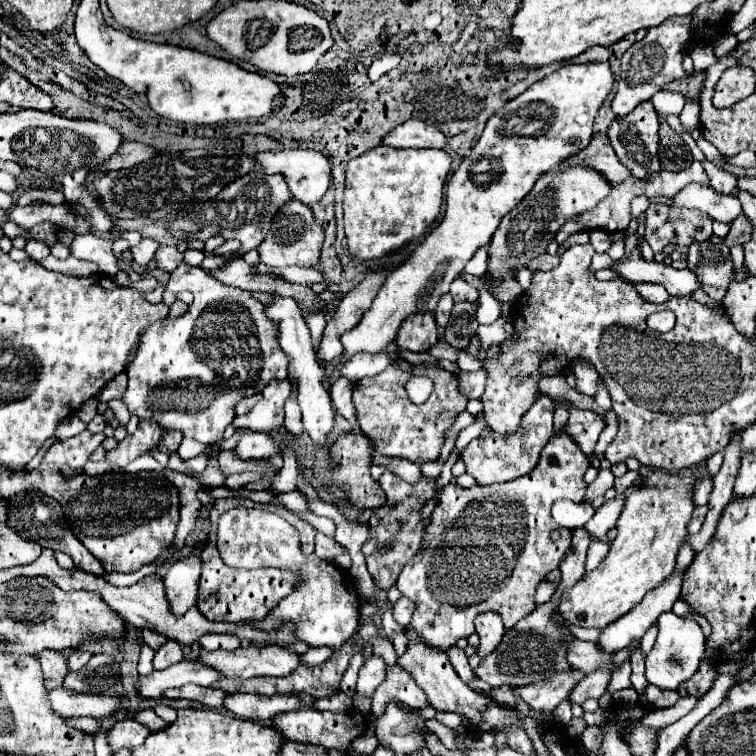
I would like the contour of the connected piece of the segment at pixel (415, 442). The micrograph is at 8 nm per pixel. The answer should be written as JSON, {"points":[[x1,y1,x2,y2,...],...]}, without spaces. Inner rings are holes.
{"points":[[387,366,383,372,361,378,353,384,353,404,357,408,357,422,361,434,367,436,373,442,375,450,383,456,401,456,415,464,437,460,441,454,441,446,445,442,445,434,453,426,457,414,465,410,467,398,459,392,459,382,455,374,435,370,435,390,429,398,429,406,415,406,405,392,407,380,407,372,403,372,397,366]]}

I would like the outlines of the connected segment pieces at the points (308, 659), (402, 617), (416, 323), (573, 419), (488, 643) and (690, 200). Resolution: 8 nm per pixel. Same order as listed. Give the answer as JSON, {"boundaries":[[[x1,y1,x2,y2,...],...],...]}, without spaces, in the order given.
{"boundaries":[[[309,648,305,654,299,656,299,660,303,660,303,664,307,666,317,666,321,662,327,660,327,656,331,656,333,650,331,648]],[[401,596,401,600,393,606,393,616,395,616,395,620,397,620,401,626,407,626,409,620,411,620,413,610,415,610,415,602,409,600,409,598,405,598,405,596]],[[431,312,409,316,399,330,401,332,397,334,395,344,409,352,427,352,439,340,435,318]],[[570,406,565,432,575,440,575,444,579,444,579,448,585,456,593,454,593,448,595,448,597,438,603,428,605,428,605,422,599,414]],[[483,612,475,618,475,632,481,638,481,646,479,646,479,658,485,658,503,638,505,628,501,622,501,616,497,612]],[[687,184,679,196,673,196,671,204,675,208,695,208,709,214,715,222,733,222,741,214,741,204,733,194,721,194,711,186]]]}

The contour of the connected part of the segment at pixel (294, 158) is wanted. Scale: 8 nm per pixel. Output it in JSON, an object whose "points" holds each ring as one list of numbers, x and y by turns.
{"points":[[273,150,273,152,257,152,255,154,255,170,261,170,265,174,283,174,287,178,287,186,291,194,307,204,309,208,319,202,325,194,325,190,331,184,331,160,325,158,321,152,315,150]]}

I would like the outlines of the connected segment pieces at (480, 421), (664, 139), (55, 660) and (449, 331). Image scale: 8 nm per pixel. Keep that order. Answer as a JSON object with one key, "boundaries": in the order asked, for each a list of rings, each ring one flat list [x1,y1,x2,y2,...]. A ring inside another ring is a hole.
{"boundaries":[[[483,411,476,415,476,422,470,427,463,429,458,436,458,439,455,443,458,454,461,453,462,449,467,446,473,439,479,438,481,432,487,427,485,420,485,415]],[[661,118,659,136,661,136,661,142,659,142,661,166,671,172,681,172,681,170,689,168,693,162,691,150,683,142,683,138,665,122,665,118]],[[43,650,39,654,39,662,43,666,43,678,45,678,45,688,53,690,59,688,67,670,67,660,63,654,55,652,55,650]],[[475,302,455,304,447,326,441,330,441,338,457,350,465,350,473,338,473,322,477,320,471,306,475,306]]]}

